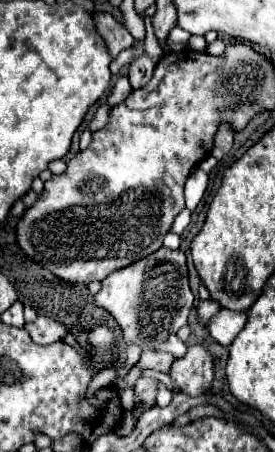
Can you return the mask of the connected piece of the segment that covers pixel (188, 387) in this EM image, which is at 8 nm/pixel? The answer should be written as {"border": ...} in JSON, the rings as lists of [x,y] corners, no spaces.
{"border":[[[189,346],[187,354],[175,360],[171,376],[181,392],[189,396],[199,396],[211,390],[213,358],[203,346]]]}

